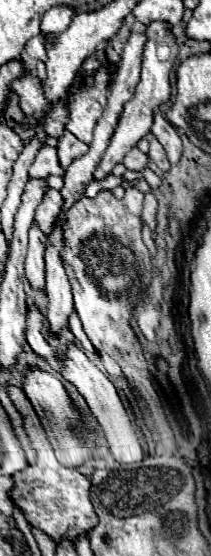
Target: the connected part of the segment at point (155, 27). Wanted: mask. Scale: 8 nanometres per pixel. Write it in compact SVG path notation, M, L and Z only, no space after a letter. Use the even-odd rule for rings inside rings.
M151 22L147 28L147 44L145 44L145 52L143 52L143 66L141 66L141 80L135 88L135 94L133 98L123 106L123 112L119 116L119 124L109 140L109 146L107 150L103 152L103 158L101 162L97 164L97 170L93 174L93 180L103 180L111 174L113 166L117 166L123 156L133 148L137 146L137 142L149 132L151 124L153 124L153 112L155 108L159 108L161 102L167 102L169 96L171 96L171 82L169 82L169 74L171 74L171 68L173 68L173 62L177 60L177 44L175 44L175 38L171 34L171 28L167 22Z

